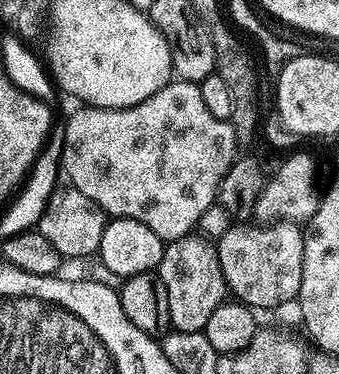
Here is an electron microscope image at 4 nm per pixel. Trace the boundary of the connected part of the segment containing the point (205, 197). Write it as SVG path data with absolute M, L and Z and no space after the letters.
M175 79L160 90L156 90L156 94L144 98L144 102L140 102L131 108L78 106L78 109L67 118L66 128L61 129L61 134L62 162L60 168L65 179L66 176L70 179L67 180L69 187L80 190L80 194L84 194L84 198L92 198L92 202L100 205L107 217L144 222L144 226L148 226L148 230L152 230L152 234L156 234L163 242L178 240L181 236L189 236L197 229L200 214L204 214L204 210L208 210L208 206L212 206L218 200L218 187L222 185L222 179L230 172L230 168L236 159L236 153L240 148L239 142L234 136L234 127L230 125L229 120L216 118L207 106L204 106L204 98L200 94L198 84L179 79Z

